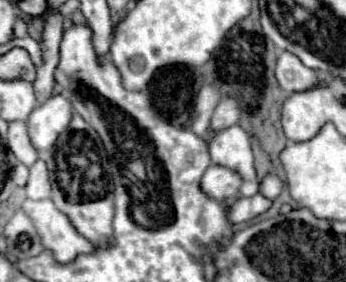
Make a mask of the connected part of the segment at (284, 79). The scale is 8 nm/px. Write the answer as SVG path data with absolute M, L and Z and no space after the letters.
M287 51L279 55L275 75L277 75L279 85L287 93L309 91L309 89L315 89L315 87L323 87L327 83L317 71L305 67L295 55L289 55Z

